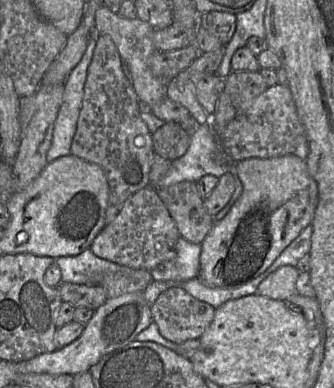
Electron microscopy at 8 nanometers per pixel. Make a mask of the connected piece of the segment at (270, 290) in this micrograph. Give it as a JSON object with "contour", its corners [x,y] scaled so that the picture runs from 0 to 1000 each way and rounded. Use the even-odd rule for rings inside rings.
{"contour":[[[844,686],[775,732],[769,758],[820,773],[856,773],[892,758],[886,742],[892,711],[889,688]]]}

